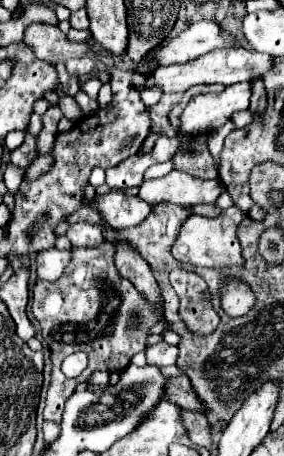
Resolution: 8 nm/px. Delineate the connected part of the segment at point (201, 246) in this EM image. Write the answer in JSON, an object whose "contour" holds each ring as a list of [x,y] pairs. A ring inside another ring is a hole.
{"contour":[[[236,206],[224,210],[224,214],[216,218],[204,218],[198,214],[190,214],[182,228],[180,234],[172,246],[172,256],[180,262],[192,264],[192,266],[210,266],[210,268],[228,268],[228,266],[242,266],[244,256],[242,256],[242,246],[238,244],[236,238],[236,228],[238,224],[246,218],[242,210]]]}

